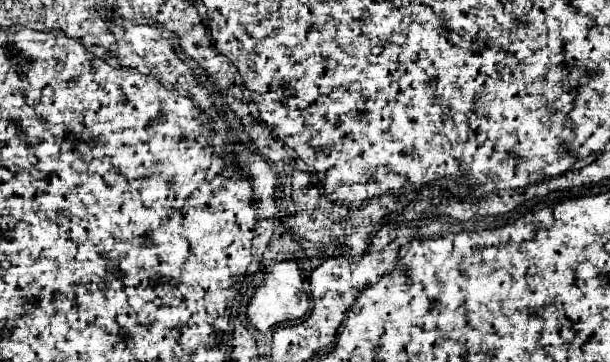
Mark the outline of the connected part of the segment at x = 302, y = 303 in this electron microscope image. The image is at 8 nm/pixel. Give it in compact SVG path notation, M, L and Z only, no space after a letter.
M279 262L273 266L271 272L265 274L261 286L255 290L255 294L247 306L247 318L253 324L253 328L257 328L259 332L265 334L271 328L283 326L289 320L297 320L297 318L305 316L307 310L309 310L309 298L303 288L301 270L297 268L295 262Z

